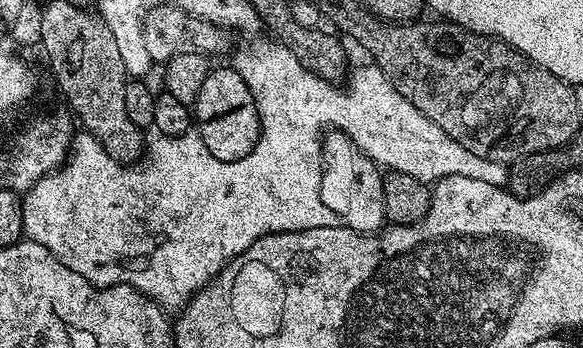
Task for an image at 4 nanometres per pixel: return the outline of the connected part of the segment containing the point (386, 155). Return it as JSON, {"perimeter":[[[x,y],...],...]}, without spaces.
{"perimeter":[[[268,38],[268,40],[255,40],[244,52],[237,53],[233,67],[236,72],[241,74],[241,78],[245,78],[245,86],[249,86],[259,111],[259,141],[255,143],[252,152],[245,154],[239,160],[218,160],[213,158],[213,154],[209,154],[209,150],[203,139],[199,137],[198,131],[192,130],[180,136],[155,138],[152,144],[150,141],[145,155],[138,162],[120,162],[114,156],[110,156],[107,159],[107,238],[105,238],[105,248],[99,248],[99,240],[87,240],[83,244],[73,244],[69,248],[61,248],[61,252],[59,252],[61,256],[57,257],[57,262],[65,262],[65,266],[69,266],[69,270],[77,270],[77,274],[81,274],[81,278],[85,278],[97,288],[111,288],[114,284],[131,284],[137,290],[144,292],[150,300],[158,302],[164,312],[168,314],[182,313],[191,298],[205,287],[212,278],[217,276],[230,260],[237,258],[245,250],[249,250],[249,246],[253,246],[253,242],[257,242],[257,238],[267,236],[270,232],[300,232],[301,230],[317,230],[325,226],[340,227],[339,216],[333,214],[333,210],[329,210],[329,206],[325,206],[325,202],[321,202],[323,137],[328,130],[345,133],[374,164],[379,165],[380,169],[383,170],[404,172],[418,180],[434,182],[446,176],[460,175],[464,171],[463,159],[467,159],[465,174],[469,178],[481,178],[481,182],[489,182],[498,188],[504,187],[508,183],[508,165],[501,163],[500,160],[477,158],[477,154],[467,153],[465,146],[461,146],[461,142],[449,138],[449,134],[445,134],[445,130],[441,130],[441,126],[437,126],[437,122],[429,122],[429,118],[425,118],[425,114],[421,114],[421,110],[417,110],[417,106],[413,106],[413,102],[409,102],[400,94],[393,86],[393,82],[389,82],[387,75],[374,62],[367,62],[364,68],[357,69],[355,73],[352,71],[345,80],[347,88],[341,88],[343,86],[338,83],[325,81],[317,74],[311,73],[305,66],[301,66],[300,62],[297,62],[297,58],[289,52],[285,45]]]}

